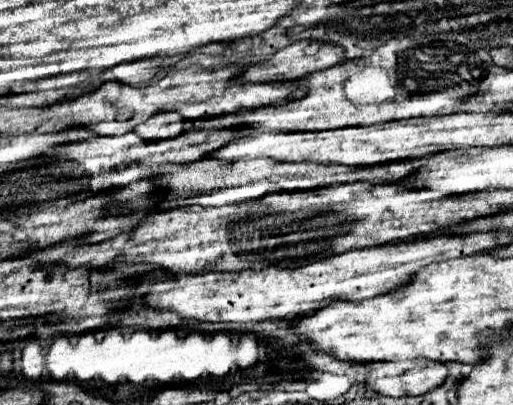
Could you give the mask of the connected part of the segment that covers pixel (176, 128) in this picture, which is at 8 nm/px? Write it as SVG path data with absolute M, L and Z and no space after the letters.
M161 112L153 115L134 132L145 141L174 138L194 127L194 121L186 120L176 112Z

